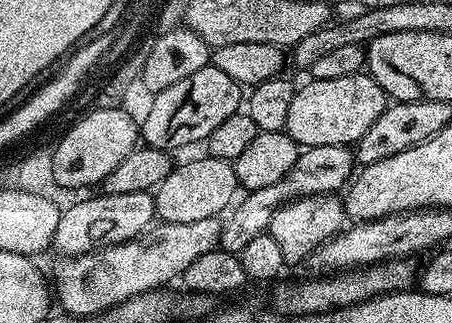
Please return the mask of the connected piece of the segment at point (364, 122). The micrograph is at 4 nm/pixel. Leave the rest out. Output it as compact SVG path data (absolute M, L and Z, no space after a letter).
M360 73L353 77L337 77L334 81L311 79L300 86L293 97L293 105L289 105L289 121L286 133L300 148L324 147L337 145L346 147L354 145L381 117L381 113L389 105L389 97L377 85L370 74Z

